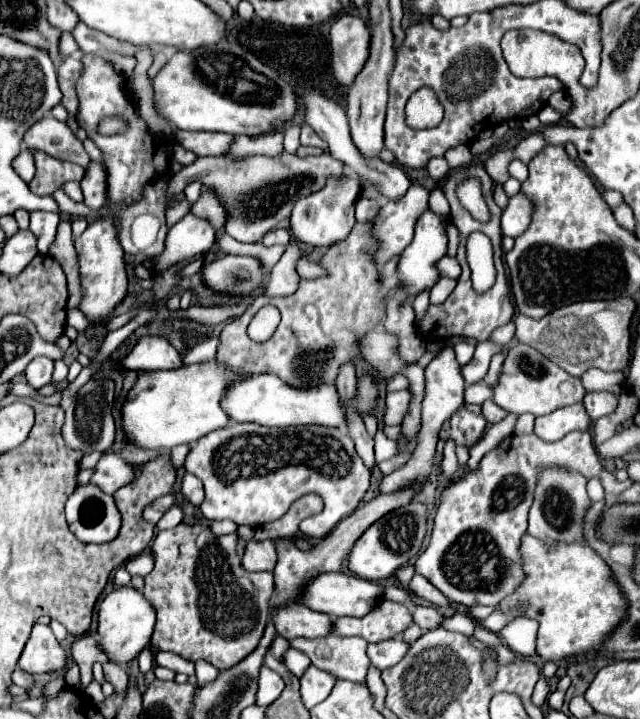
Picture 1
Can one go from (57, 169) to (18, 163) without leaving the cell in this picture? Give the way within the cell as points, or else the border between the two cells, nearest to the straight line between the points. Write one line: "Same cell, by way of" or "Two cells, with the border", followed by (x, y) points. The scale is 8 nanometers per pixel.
Two cells, with the border (28, 183), (35, 177), (36, 172), (35, 161), (30, 149)

